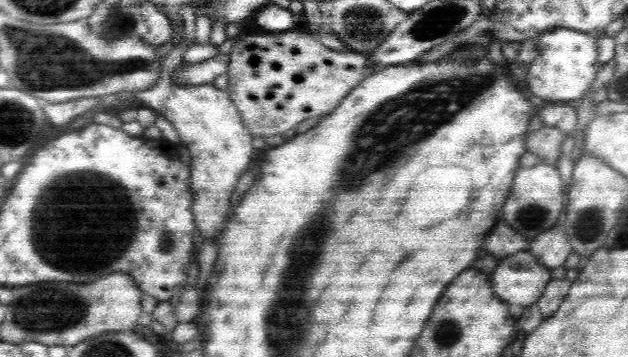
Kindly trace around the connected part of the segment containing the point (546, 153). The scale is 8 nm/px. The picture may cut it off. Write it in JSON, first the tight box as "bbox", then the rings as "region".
{"bbox":[526,125,568,164],"region":[[[542,125],[529,133],[526,139],[526,151],[543,158],[542,162],[555,164],[567,137],[568,133],[560,128]]]}

